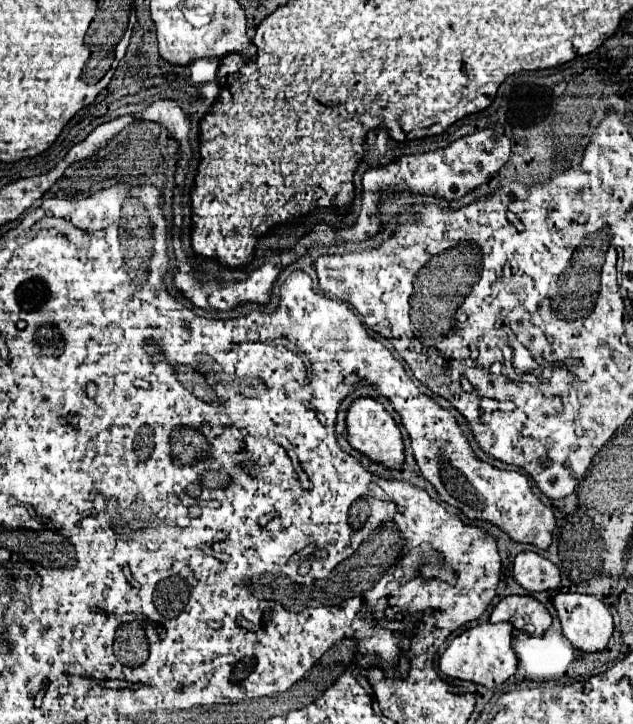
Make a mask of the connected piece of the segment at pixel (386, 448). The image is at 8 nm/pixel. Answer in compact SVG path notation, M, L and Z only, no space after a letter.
M358 397L348 407L346 415L346 427L348 427L348 441L354 449L368 455L376 463L382 463L386 467L400 467L404 461L404 445L400 437L400 429L394 423L392 415L384 409L384 405L374 397Z

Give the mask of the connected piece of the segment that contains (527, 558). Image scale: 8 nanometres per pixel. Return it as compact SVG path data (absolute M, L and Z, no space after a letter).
M522 551L514 559L514 579L528 591L548 591L560 585L560 571L546 557Z

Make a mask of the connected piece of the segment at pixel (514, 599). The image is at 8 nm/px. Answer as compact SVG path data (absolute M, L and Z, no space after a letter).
M508 595L494 607L490 621L510 621L520 631L542 635L550 627L552 617L548 609L532 595Z

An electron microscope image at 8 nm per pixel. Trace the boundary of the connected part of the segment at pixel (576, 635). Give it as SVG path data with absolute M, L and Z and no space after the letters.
M556 593L554 607L558 611L564 635L574 647L582 651L602 651L608 645L608 639L614 631L614 623L608 605L600 597L582 595L582 593Z

